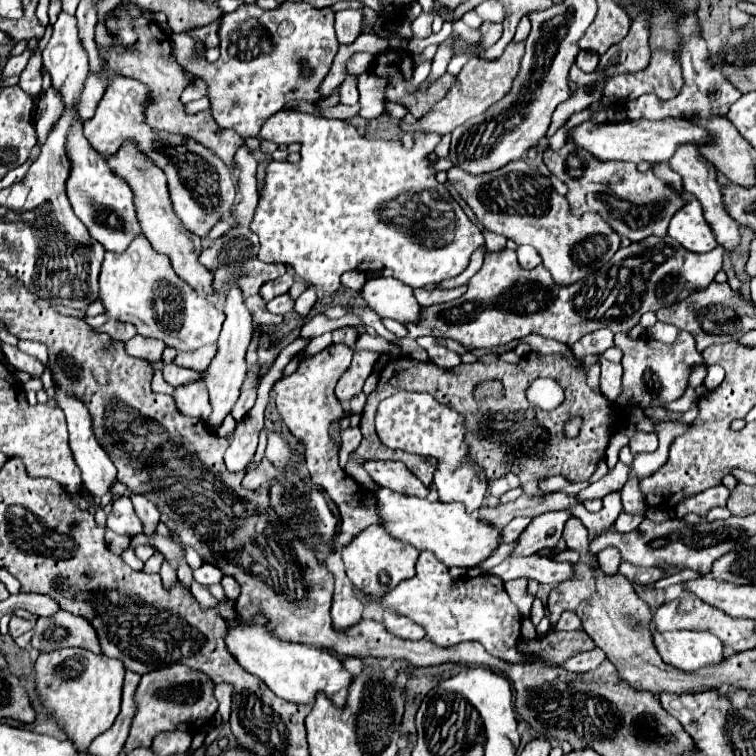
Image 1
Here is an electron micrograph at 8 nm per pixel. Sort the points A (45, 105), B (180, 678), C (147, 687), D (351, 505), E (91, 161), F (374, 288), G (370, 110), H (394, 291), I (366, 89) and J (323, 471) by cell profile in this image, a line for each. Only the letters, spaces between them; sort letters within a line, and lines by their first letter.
A
B C
D J
E
F H
G I

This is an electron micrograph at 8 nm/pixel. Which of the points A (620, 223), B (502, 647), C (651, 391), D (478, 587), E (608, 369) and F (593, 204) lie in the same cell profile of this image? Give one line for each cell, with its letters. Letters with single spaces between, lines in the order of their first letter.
A F
B D
C
E

